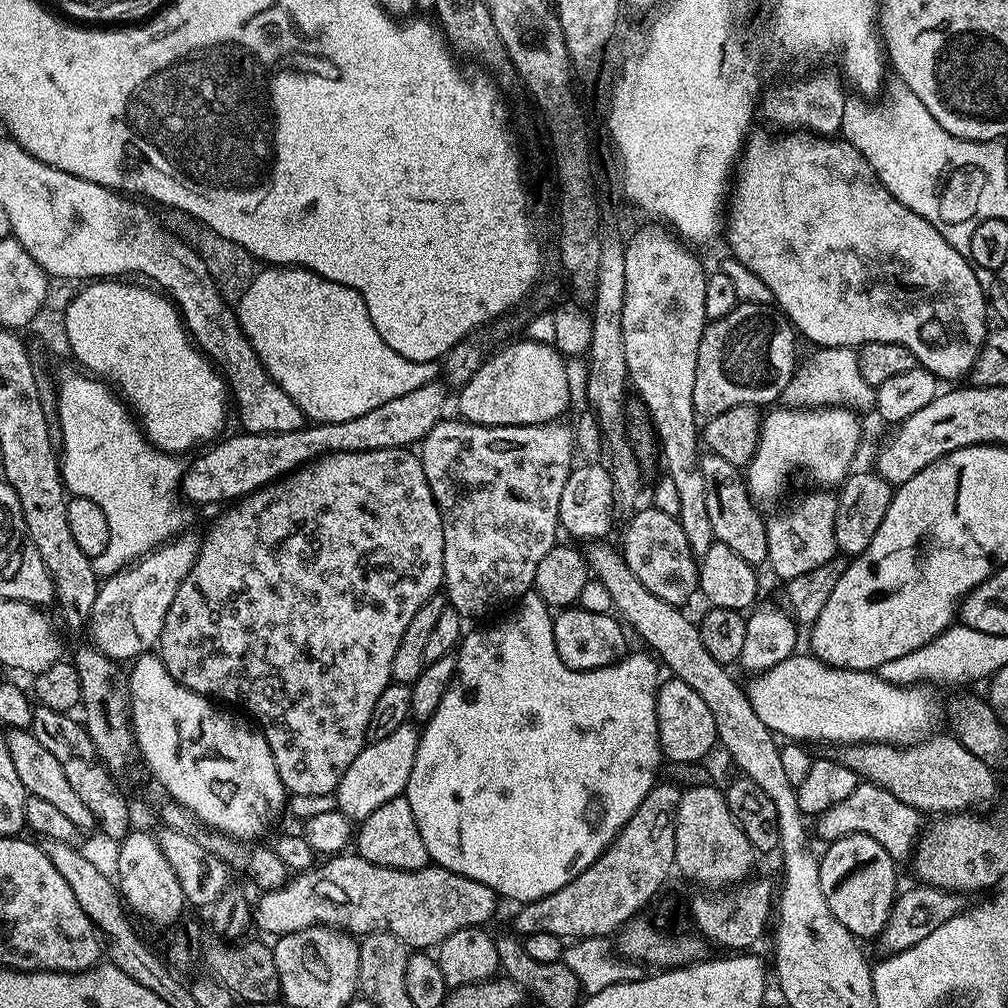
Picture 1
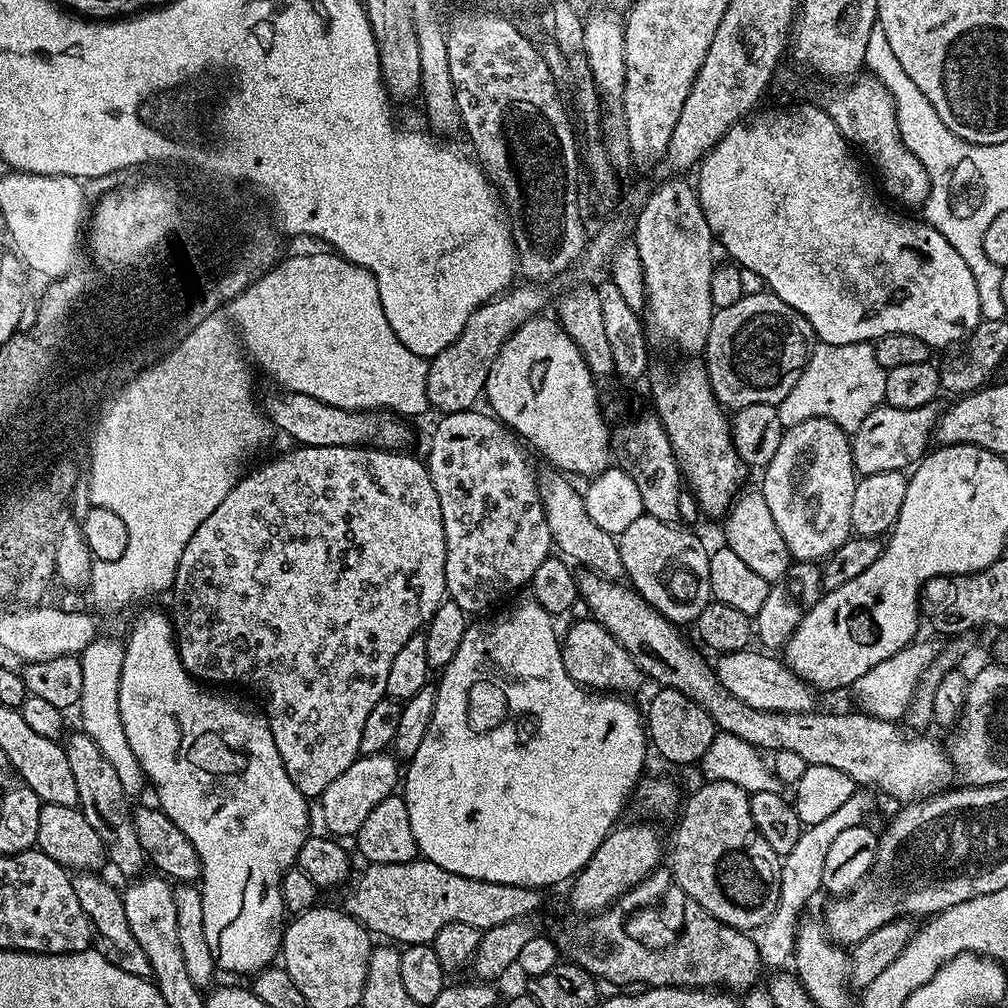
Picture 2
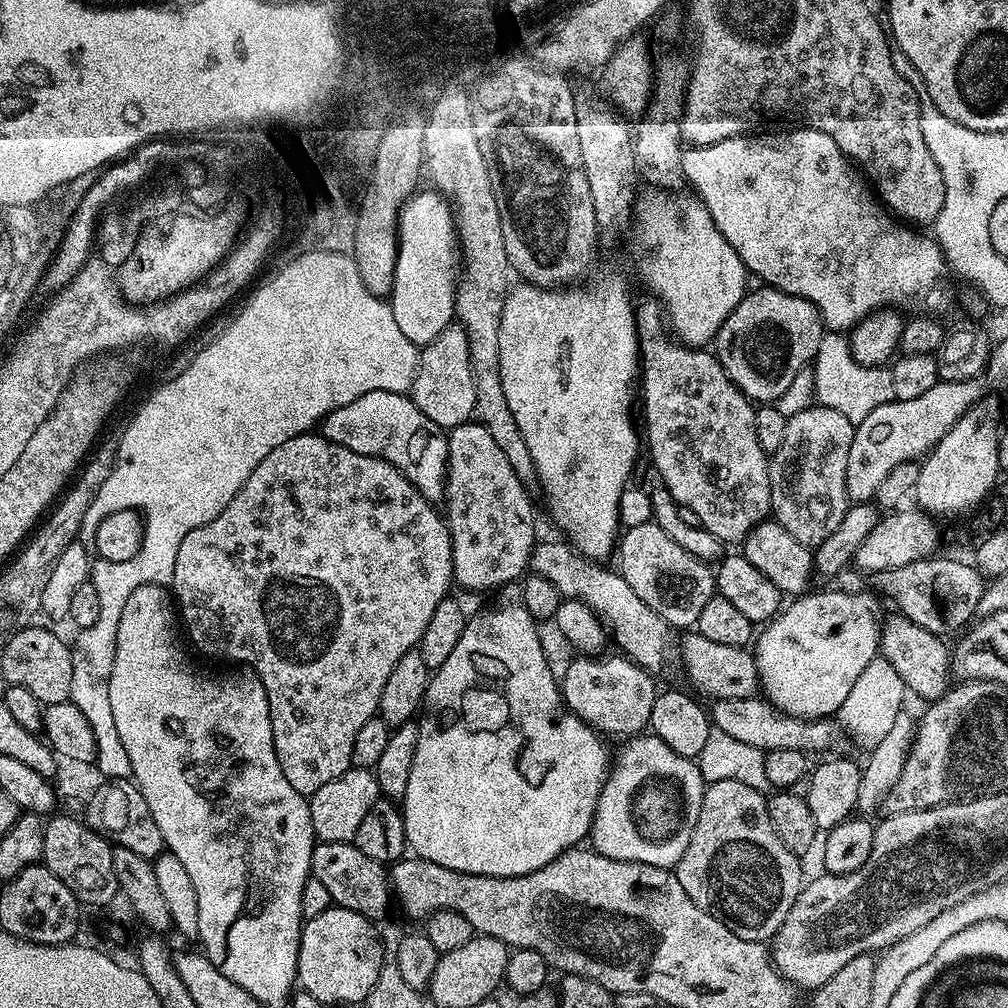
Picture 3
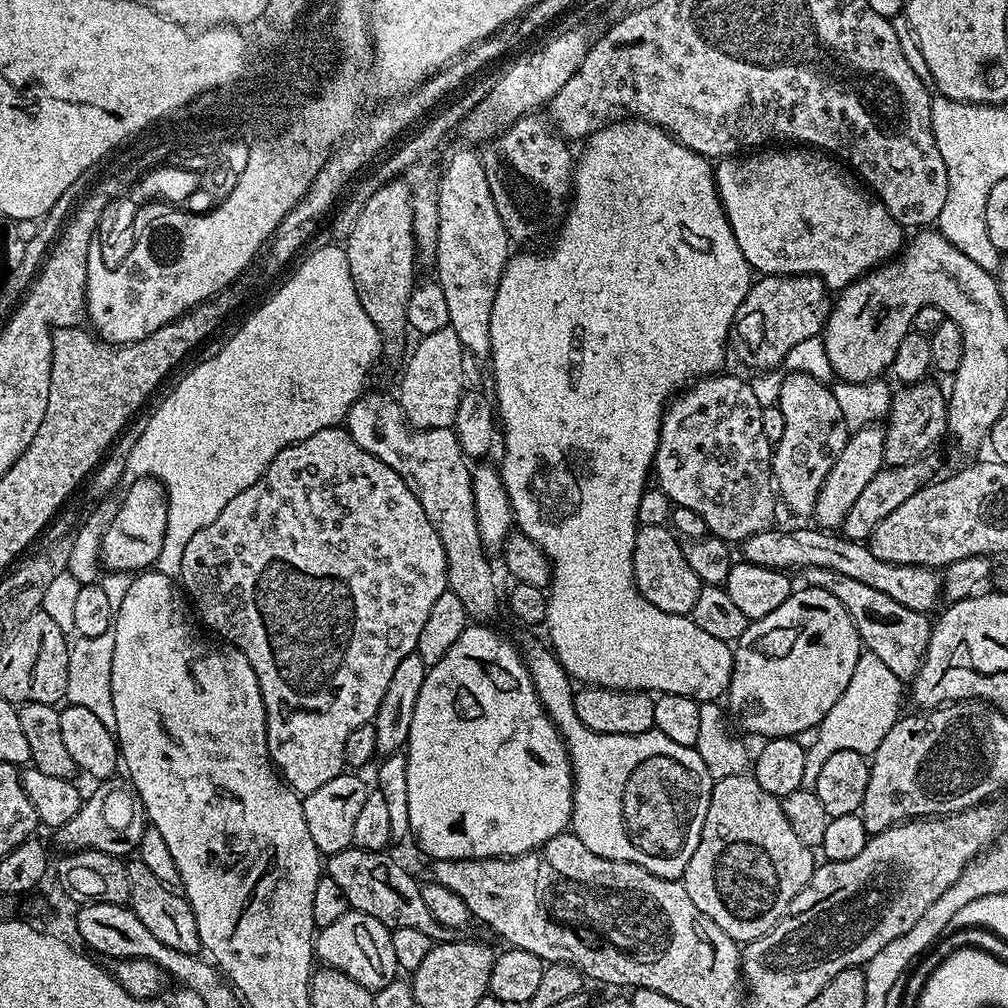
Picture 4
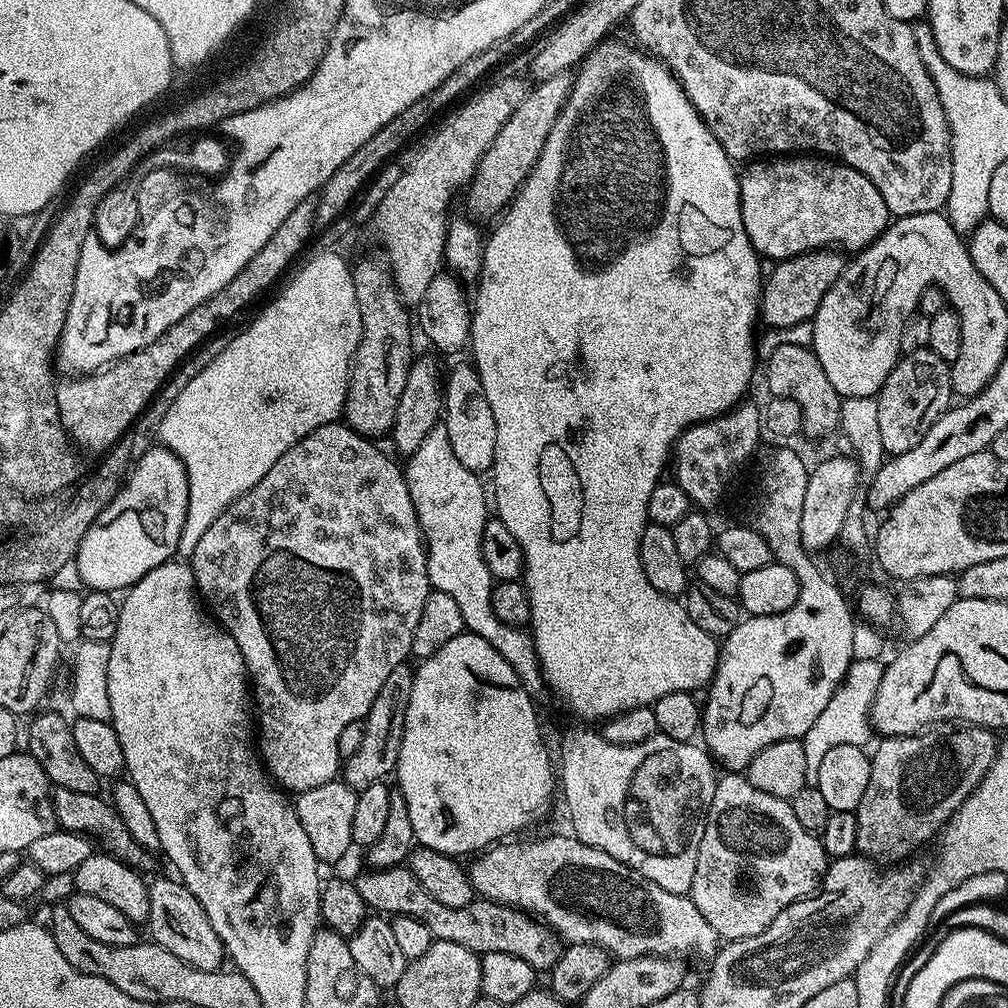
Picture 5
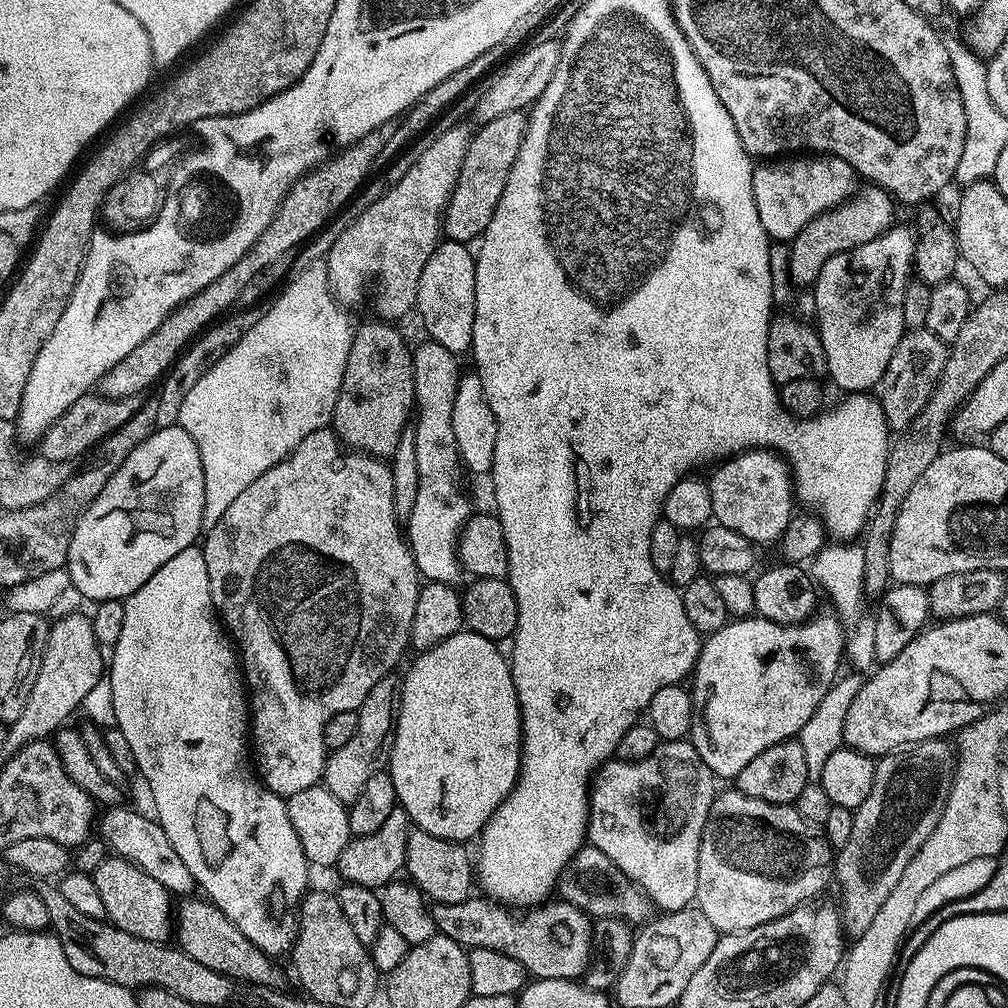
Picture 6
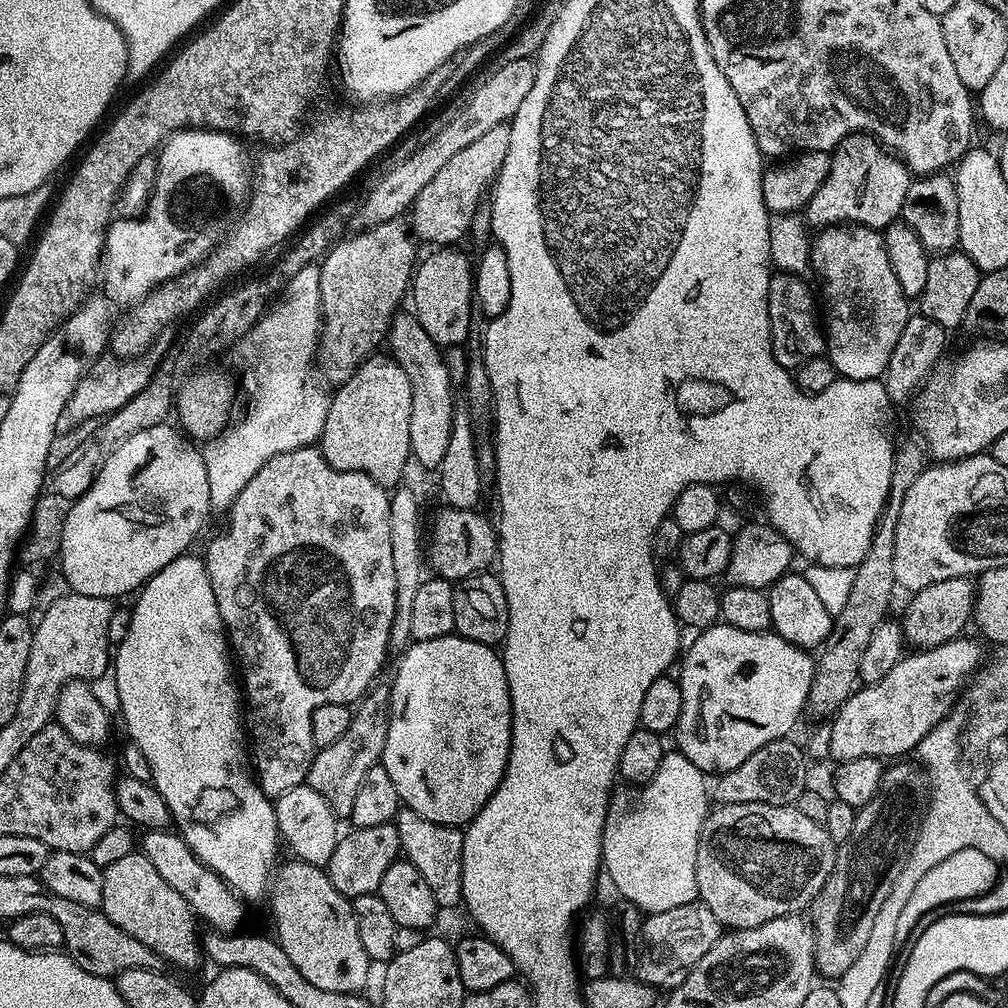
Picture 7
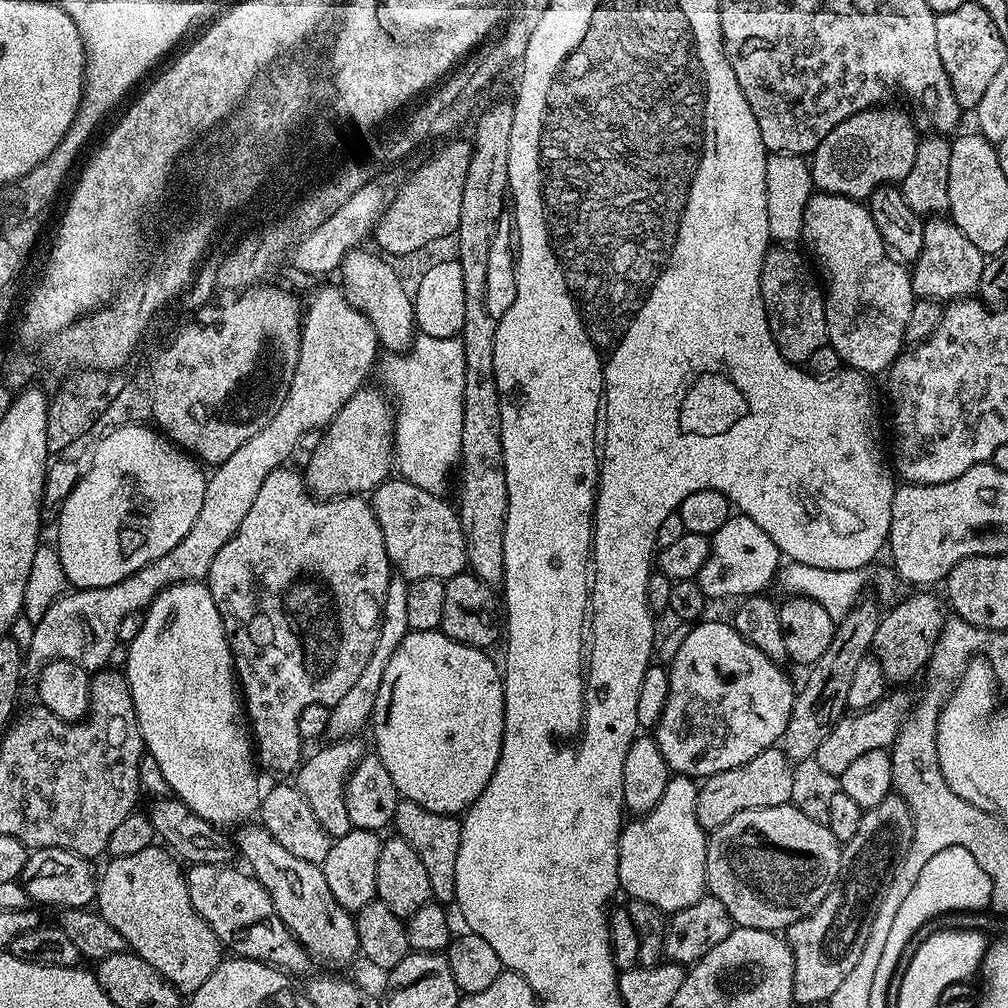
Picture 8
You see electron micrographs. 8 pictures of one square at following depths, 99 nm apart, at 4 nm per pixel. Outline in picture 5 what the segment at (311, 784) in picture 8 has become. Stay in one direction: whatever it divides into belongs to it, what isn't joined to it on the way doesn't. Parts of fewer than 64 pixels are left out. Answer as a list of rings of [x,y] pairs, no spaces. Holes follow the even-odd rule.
[[[407,663],[394,666],[386,678],[386,686],[374,698],[374,706],[370,706],[363,721],[364,733],[358,751],[342,764],[342,779],[357,790],[387,781],[396,771],[398,754],[402,750],[402,734],[406,726],[406,706],[410,702],[410,686],[413,669]]]

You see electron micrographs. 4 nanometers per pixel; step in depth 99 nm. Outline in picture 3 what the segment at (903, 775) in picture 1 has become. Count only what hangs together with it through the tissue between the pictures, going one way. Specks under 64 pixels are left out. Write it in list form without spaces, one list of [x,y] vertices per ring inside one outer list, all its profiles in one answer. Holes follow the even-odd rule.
[[[541,539],[536,543],[532,548],[532,556],[528,559],[528,568],[535,575],[546,578],[546,582],[554,582],[554,586],[558,586],[561,597],[580,600],[595,616],[600,617],[605,629],[610,633],[611,643],[613,640],[620,647],[617,649],[629,660],[634,661],[639,668],[652,673],[656,678],[672,676],[675,672],[679,673],[682,668],[682,648],[678,643],[677,629],[671,628],[661,616],[654,614],[654,610],[650,610],[650,606],[646,606],[646,602],[642,602],[638,594],[634,594],[634,589],[626,583],[626,578],[620,576],[619,571],[612,569],[611,572],[610,569],[603,568],[600,564],[591,564],[586,557],[579,556],[572,549],[575,547],[571,543],[560,540]],[[747,696],[737,700],[712,700],[710,719],[713,725],[725,734],[730,734],[731,737],[744,742],[746,746],[760,748],[764,753],[770,750],[802,750],[806,754],[824,752],[835,742],[836,732],[838,736],[837,725],[831,719],[794,718],[778,710],[767,700],[756,696]]]

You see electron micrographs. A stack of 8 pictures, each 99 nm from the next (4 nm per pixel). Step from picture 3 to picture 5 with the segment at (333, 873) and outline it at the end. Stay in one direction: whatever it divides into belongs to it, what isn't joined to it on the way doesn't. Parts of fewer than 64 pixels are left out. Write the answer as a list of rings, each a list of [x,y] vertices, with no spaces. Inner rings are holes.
[[[404,866],[364,872],[355,877],[354,883],[369,909],[380,914],[408,916],[421,921],[435,940],[455,942],[479,956],[486,953],[511,954],[529,962],[537,972],[551,971],[560,958],[562,950],[555,933],[535,917],[517,908],[483,898],[473,899],[462,907],[444,906],[426,894],[411,869]]]

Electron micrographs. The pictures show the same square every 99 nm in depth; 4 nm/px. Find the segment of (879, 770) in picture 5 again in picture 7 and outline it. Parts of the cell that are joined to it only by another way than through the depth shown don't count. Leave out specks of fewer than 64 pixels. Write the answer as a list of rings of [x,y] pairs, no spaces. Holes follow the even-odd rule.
[[[892,762],[885,767],[882,782],[874,798],[870,798],[870,802],[866,802],[866,806],[857,811],[854,830],[850,838],[846,838],[846,842],[837,847],[834,870],[830,878],[826,878],[822,890],[813,898],[810,905],[810,923],[816,947],[816,971],[821,977],[844,976],[846,970],[850,970],[850,966],[858,962],[858,954],[862,954],[862,949],[866,947],[866,941],[870,938],[874,918],[878,918],[882,902],[886,902],[894,882],[898,882],[898,874],[902,874],[912,853],[912,847],[916,844],[920,822],[926,815],[926,805],[930,799],[930,781],[919,763],[904,763],[908,762]]]

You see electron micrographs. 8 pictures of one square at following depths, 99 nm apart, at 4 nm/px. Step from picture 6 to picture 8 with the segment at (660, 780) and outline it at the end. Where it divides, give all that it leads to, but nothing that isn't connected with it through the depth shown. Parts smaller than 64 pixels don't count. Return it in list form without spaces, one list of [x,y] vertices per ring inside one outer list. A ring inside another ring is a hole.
[[[673,775],[668,781],[658,806],[654,806],[639,818],[632,818],[632,821],[629,819],[620,829],[620,845],[618,846],[619,887],[623,891],[625,888],[631,899],[650,902],[665,914],[677,912],[686,906],[694,906],[694,902],[698,902],[706,892],[708,836],[696,817],[697,791],[698,784],[693,777]]]

